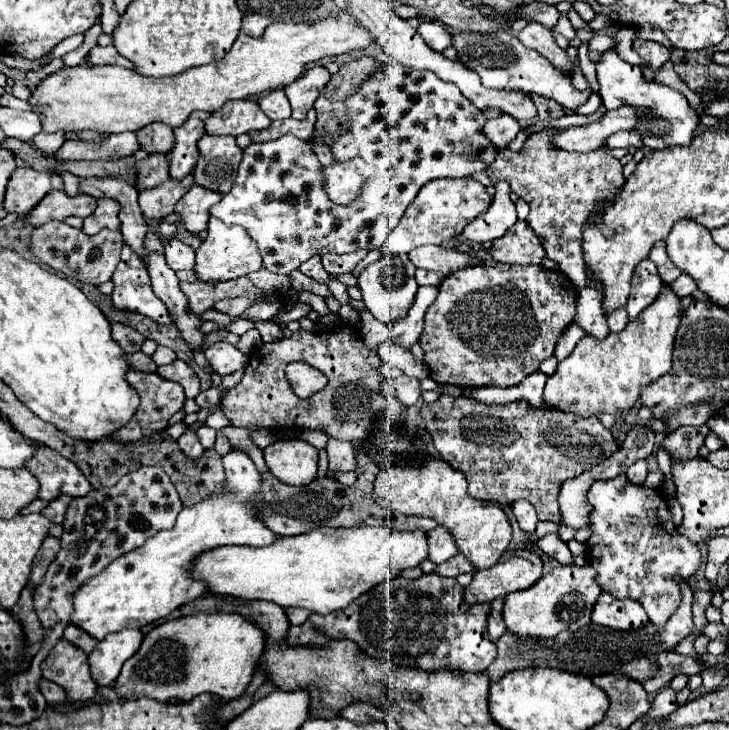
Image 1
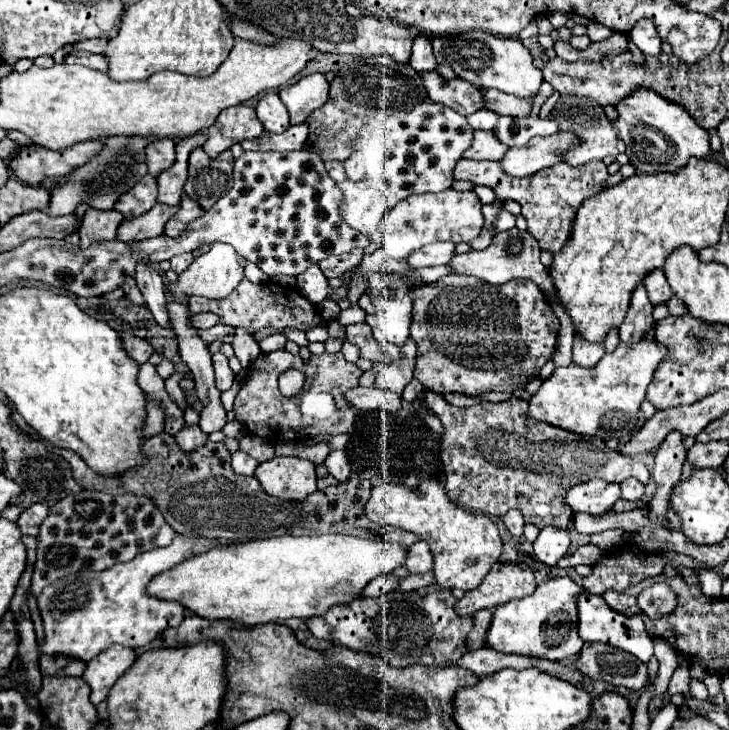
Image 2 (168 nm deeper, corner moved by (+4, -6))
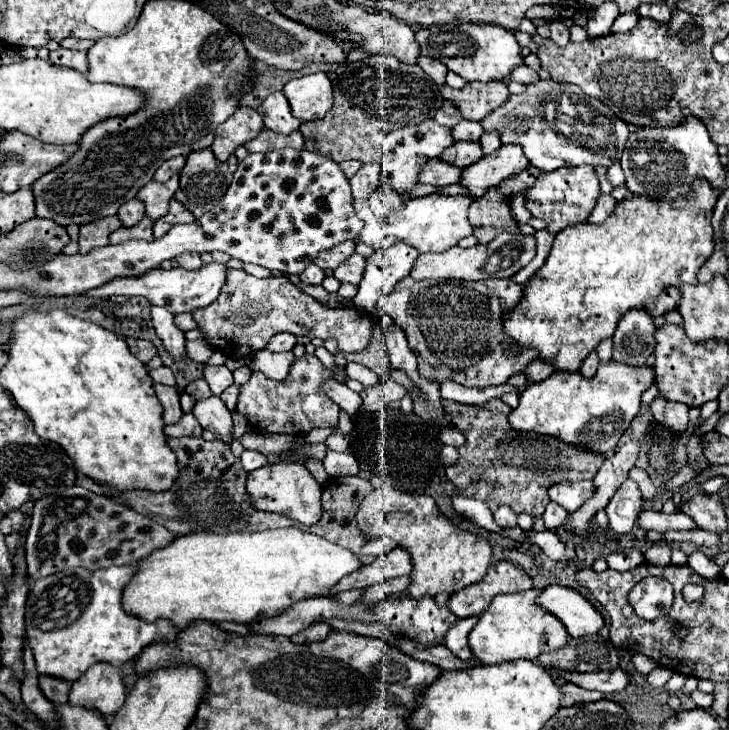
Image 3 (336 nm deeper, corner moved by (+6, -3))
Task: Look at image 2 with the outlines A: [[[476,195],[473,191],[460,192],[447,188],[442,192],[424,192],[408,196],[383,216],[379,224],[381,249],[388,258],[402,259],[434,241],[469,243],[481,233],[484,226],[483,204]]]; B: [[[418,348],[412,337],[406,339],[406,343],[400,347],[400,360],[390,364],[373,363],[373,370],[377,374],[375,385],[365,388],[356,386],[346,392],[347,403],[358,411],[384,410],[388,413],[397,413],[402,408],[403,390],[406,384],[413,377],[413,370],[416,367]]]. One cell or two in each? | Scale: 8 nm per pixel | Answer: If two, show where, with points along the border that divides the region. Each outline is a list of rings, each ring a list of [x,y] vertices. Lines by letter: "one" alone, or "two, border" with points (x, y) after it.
A: one
B: two, border (374, 386), (388, 389), (401, 393)

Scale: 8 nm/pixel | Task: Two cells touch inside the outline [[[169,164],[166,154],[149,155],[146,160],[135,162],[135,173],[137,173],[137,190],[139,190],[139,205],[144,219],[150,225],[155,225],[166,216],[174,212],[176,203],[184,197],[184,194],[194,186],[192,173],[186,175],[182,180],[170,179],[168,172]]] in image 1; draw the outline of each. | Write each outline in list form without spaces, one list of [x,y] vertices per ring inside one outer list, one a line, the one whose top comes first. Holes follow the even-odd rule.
[[[166,154],[149,155],[146,160],[135,162],[137,190],[151,190],[170,179]]]
[[[191,173],[182,180],[168,179],[154,189],[139,191],[139,205],[147,223],[155,225],[172,214],[176,203],[194,184],[194,176]]]

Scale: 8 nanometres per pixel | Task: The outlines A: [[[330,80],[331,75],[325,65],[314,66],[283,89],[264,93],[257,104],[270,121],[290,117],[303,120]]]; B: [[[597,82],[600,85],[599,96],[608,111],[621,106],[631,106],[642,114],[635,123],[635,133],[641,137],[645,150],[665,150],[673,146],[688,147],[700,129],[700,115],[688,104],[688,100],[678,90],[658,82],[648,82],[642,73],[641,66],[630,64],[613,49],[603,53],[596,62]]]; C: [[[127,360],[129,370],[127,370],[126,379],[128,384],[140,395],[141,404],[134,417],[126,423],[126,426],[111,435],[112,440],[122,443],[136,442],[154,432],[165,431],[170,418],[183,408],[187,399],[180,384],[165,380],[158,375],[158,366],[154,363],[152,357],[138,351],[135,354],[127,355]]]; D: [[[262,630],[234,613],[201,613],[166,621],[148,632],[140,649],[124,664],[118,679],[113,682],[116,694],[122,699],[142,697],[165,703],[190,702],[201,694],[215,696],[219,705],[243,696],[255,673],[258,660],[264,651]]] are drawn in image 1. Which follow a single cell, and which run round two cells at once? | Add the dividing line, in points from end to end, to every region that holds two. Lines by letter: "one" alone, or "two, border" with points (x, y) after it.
A: two, border (283, 88), (283, 92), (290, 105), (291, 116)
B: one
C: two, border (129, 367), (143, 371), (156, 373)
D: one

